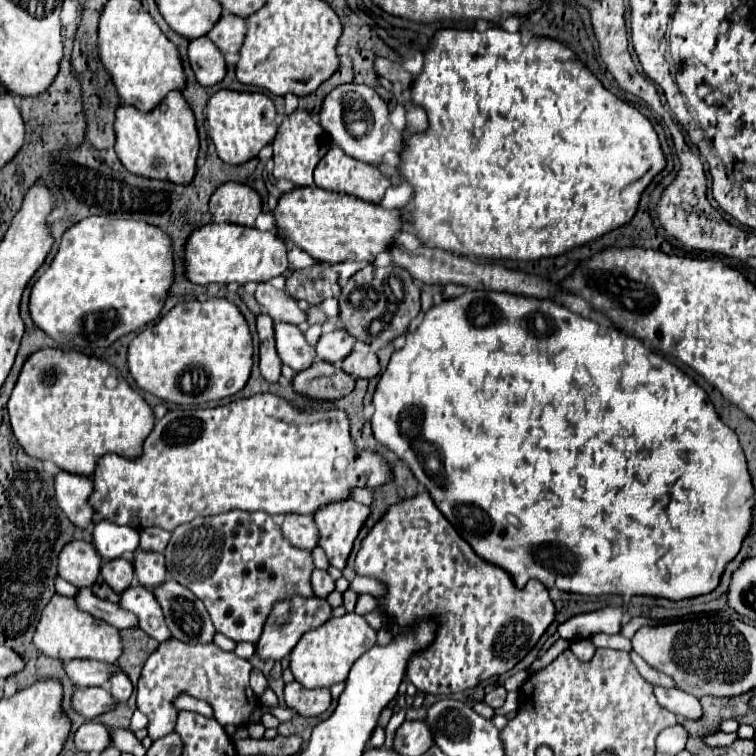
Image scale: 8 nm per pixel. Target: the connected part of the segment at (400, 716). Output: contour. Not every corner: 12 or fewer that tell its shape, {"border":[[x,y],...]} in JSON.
{"border":[[406,710],[393,714],[385,728],[385,747],[392,749],[395,731],[405,720]]}

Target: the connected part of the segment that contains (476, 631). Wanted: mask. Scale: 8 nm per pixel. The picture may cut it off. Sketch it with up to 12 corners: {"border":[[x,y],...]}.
{"border":[[427,491],[387,507],[355,575],[387,585],[423,693],[513,669],[555,619]]}

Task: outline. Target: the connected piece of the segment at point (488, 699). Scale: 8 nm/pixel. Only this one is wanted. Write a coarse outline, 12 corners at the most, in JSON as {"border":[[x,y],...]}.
{"border":[[503,685],[485,695],[485,703],[493,709],[505,703],[507,695]]}

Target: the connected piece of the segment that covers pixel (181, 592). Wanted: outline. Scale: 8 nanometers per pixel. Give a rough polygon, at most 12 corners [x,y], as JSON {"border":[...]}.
{"border":[[175,579],[153,593],[175,639],[211,643],[205,605]]}

